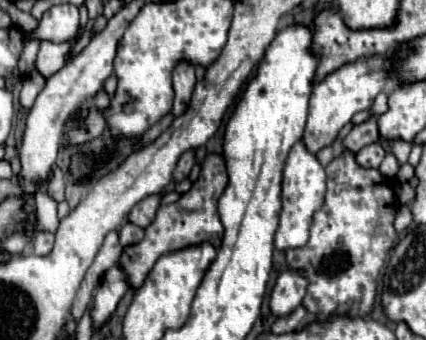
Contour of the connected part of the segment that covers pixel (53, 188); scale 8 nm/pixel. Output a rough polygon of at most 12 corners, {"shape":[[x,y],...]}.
{"shape":[[58,168],[48,182],[48,194],[56,202],[64,200],[64,178]]}

